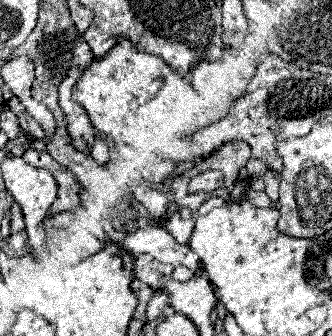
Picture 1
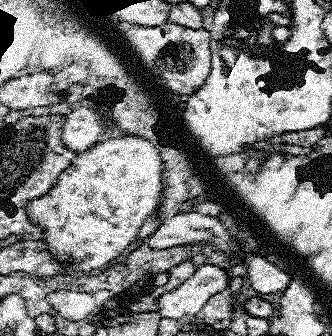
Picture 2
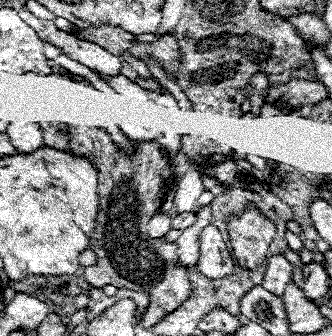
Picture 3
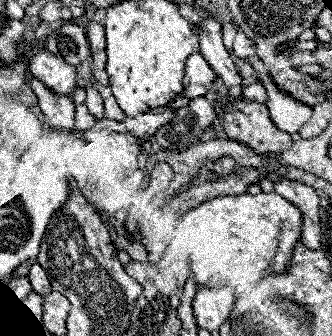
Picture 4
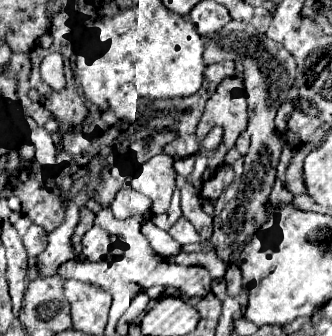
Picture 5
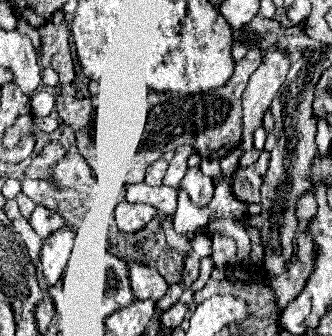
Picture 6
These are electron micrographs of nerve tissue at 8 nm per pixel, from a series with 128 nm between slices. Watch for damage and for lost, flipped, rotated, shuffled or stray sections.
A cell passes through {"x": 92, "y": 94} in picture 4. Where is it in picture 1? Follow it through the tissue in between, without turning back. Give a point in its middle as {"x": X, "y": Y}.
{"x": 161, "y": 301}

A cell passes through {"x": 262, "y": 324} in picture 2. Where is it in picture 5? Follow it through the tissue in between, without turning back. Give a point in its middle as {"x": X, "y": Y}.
{"x": 18, "y": 261}

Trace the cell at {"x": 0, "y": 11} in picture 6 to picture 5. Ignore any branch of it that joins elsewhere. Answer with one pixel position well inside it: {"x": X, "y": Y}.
{"x": 0, "y": 56}

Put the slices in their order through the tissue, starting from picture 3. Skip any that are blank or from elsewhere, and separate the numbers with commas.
3, 6, 5, 2, 1, 4

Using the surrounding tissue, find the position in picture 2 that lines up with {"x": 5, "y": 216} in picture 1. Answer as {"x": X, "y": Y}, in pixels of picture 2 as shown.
{"x": 227, "y": 317}

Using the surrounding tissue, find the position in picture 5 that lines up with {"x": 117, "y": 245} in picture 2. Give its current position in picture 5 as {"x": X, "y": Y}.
{"x": 112, "y": 102}

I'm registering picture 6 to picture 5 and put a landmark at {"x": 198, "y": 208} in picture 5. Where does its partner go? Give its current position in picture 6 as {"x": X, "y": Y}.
{"x": 239, "y": 203}

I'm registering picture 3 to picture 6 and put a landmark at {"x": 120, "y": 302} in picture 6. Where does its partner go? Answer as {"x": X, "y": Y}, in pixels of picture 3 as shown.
{"x": 286, "y": 318}

